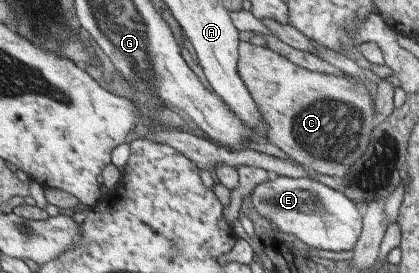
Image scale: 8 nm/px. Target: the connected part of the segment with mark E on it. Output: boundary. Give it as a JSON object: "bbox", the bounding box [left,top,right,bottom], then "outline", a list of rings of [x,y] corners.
{"bbox":[250,176,361,251],"outline":[[[277,176],[259,183],[250,193],[259,217],[274,223],[278,231],[292,234],[306,245],[326,251],[351,250],[361,231],[361,210],[338,192],[312,178]]]}

